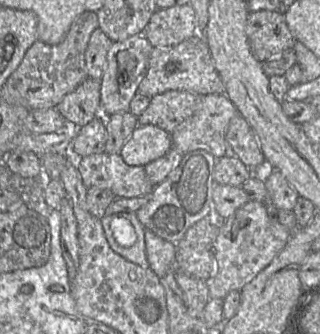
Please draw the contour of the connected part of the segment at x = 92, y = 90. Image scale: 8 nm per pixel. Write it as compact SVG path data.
M93 78L85 79L74 91L68 93L55 107L64 119L72 126L73 135L75 130L86 125L101 112L101 80Z

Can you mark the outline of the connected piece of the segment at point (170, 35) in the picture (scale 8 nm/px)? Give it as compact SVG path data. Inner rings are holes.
M192 5L157 9L144 35L153 47L173 47L197 34L197 20Z

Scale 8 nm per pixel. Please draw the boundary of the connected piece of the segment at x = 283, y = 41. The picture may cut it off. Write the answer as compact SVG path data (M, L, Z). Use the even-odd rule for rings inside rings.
M259 10L250 12L247 17L246 34L254 56L266 61L293 49L293 38L284 13L278 10Z

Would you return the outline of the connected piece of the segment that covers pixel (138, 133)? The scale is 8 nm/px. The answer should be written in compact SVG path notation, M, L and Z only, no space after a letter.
M139 125L123 145L120 155L130 166L145 166L173 147L170 133L151 125Z

